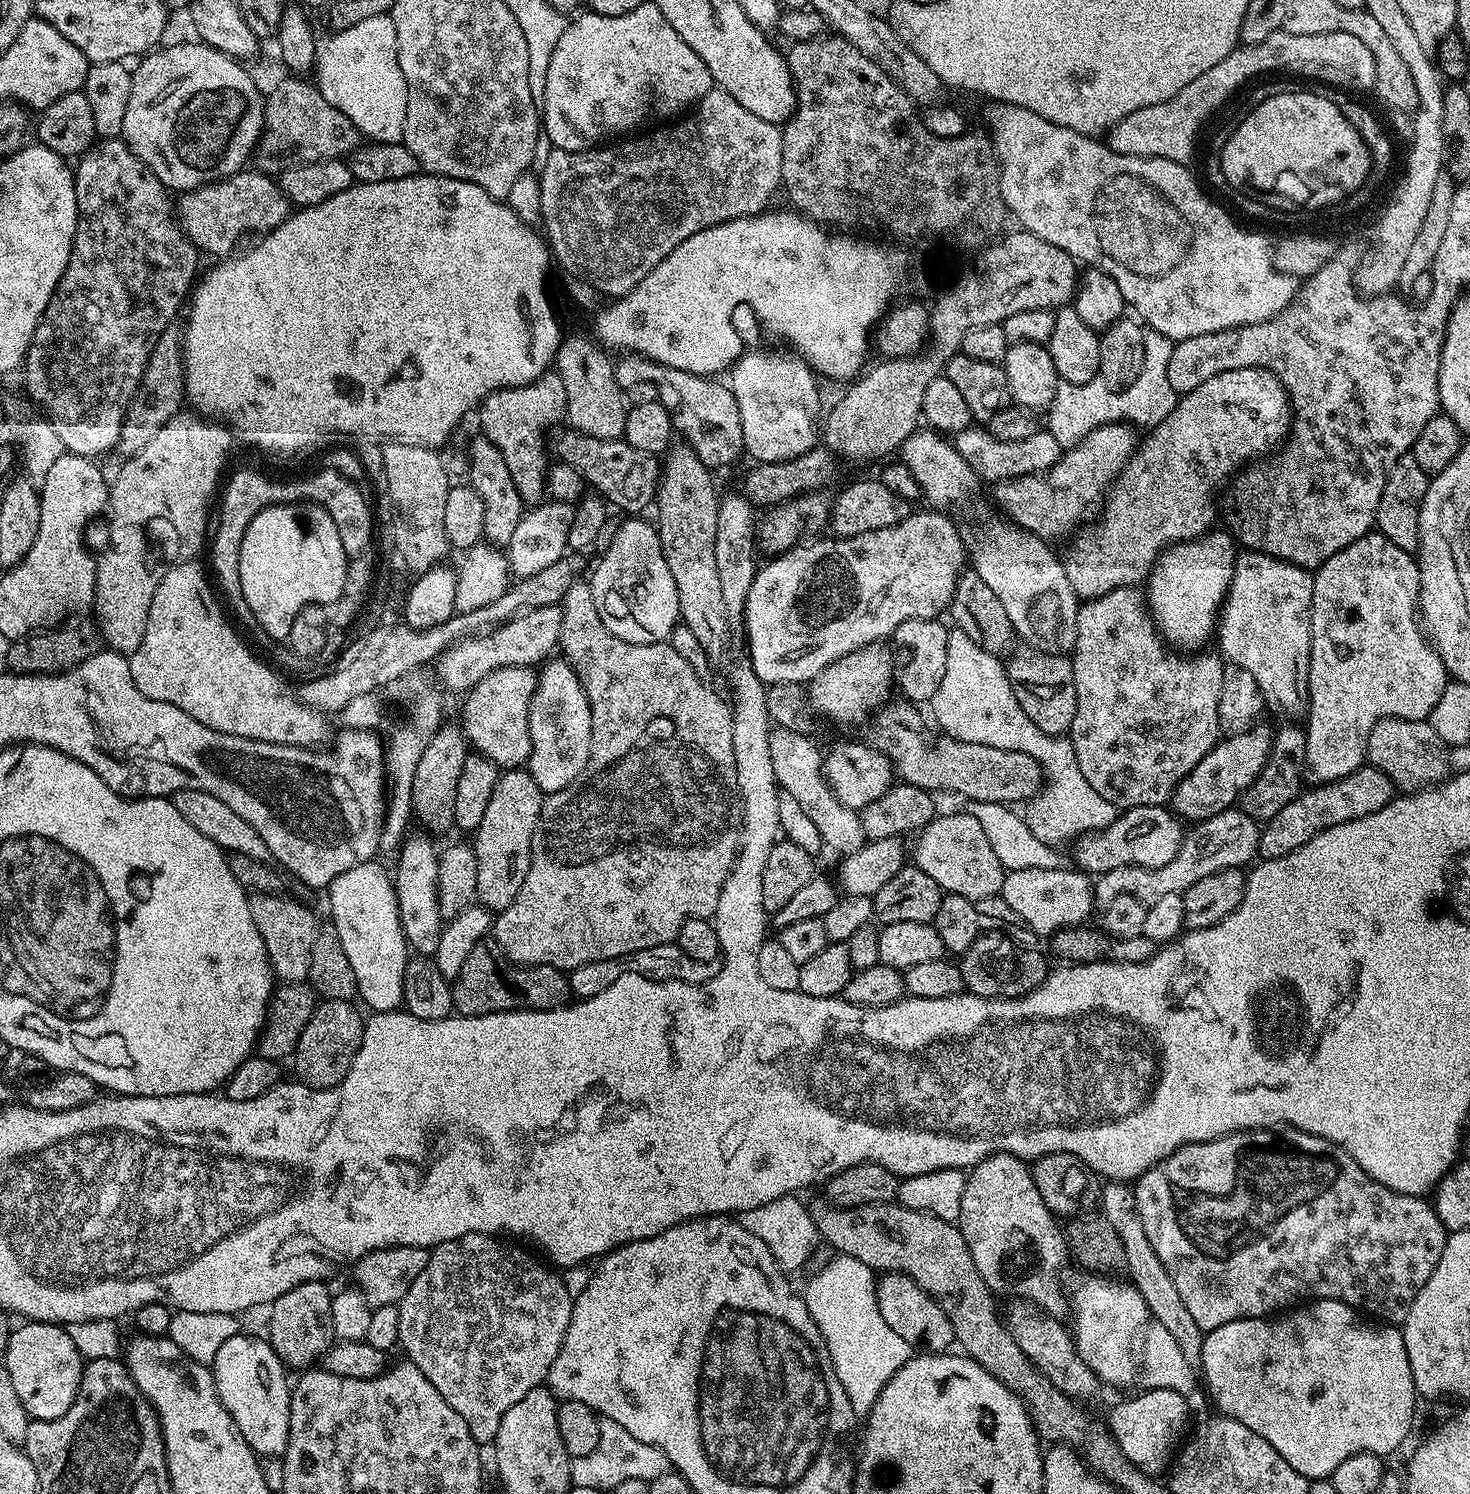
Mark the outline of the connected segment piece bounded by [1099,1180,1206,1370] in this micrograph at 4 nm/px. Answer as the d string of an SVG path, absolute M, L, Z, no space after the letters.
M1113 1180L1105 1183L1100 1190L1100 1207L1103 1219L1114 1226L1118 1233L1118 1239L1124 1247L1124 1265L1128 1272L1132 1287L1142 1294L1142 1302L1146 1302L1149 1317L1155 1323L1161 1324L1170 1334L1174 1334L1174 1342L1178 1342L1178 1350L1182 1350L1182 1355L1186 1357L1186 1362L1190 1362L1192 1369L1200 1367L1202 1358L1202 1342L1206 1333L1194 1322L1190 1310L1186 1310L1182 1298L1178 1295L1178 1289L1174 1287L1174 1282L1170 1274L1166 1274L1166 1266L1162 1266L1162 1258L1154 1254L1154 1246L1150 1246L1150 1238L1146 1238L1146 1229L1142 1227L1142 1214L1138 1214L1138 1202L1131 1183L1122 1180Z

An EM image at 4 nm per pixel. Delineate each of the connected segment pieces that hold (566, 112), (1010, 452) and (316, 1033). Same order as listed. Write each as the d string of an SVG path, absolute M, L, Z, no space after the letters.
M646 2L642 6L638 6L638 10L630 10L630 14L622 14L621 16L603 16L591 10L585 11L585 13L585 16L580 16L577 20L573 19L566 26L566 30L562 30L562 38L558 38L558 46L554 46L554 54L550 57L550 70L546 70L546 94L542 105L542 132L548 137L554 148L570 150L571 152L587 152L589 148L603 145L613 138L620 138L625 134L632 134L637 130L659 125L669 118L679 117L685 110L691 109L713 88L714 81L706 62L702 62L702 58L698 58L698 54L694 54L694 50L690 50L690 46L686 46L686 42L682 42L682 38L678 38L674 26L670 26L670 22L666 22L666 18L662 18L662 10L658 10L655 2Z
M973 426L955 433L954 445L958 454L962 454L966 462L970 462L970 470L974 470L977 478L981 481L992 480L991 482L1013 480L1019 476L1045 472L1059 462L1062 455L1058 438L1054 438L1054 434L1047 430L1038 430L1030 434L1030 438L1022 438L1022 442L1006 442L994 438L994 434L990 434L987 427Z
M321 999L316 1005L302 1038L294 1053L299 1083L309 1084L312 1088L337 1088L352 1068L354 1058L362 1046L365 1017L355 1008L352 1000Z

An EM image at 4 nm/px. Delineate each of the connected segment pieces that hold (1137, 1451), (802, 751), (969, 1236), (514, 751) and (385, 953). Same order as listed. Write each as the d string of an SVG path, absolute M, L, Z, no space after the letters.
M1165 1388L1145 1389L1144 1393L1120 1403L1106 1418L1109 1432L1126 1458L1148 1476L1160 1476L1169 1469L1179 1446L1187 1435L1190 1408L1187 1397Z
M777 725L769 733L770 756L773 763L776 783L781 791L793 795L801 809L805 811L822 834L825 845L845 856L858 851L867 841L859 813L850 807L842 806L832 792L823 774L823 753L802 732L797 729Z
M999 1152L972 1165L966 1176L966 1190L962 1190L958 1227L962 1238L966 1238L966 1246L970 1246L970 1254L974 1258L974 1266L978 1266L978 1274L982 1274L982 1282L986 1282L993 1294L1000 1298L1008 1296L1026 1300L1055 1318L1063 1317L1063 1312L1065 1315L1066 1288L1064 1292L1060 1285L1060 1271L1070 1260L1066 1232L1061 1221L1042 1202L1042 1194L1038 1194L1038 1186L1034 1186L1031 1167L1025 1161L1008 1152Z
M510 666L486 674L474 687L468 689L464 700L464 737L479 755L490 758L497 769L516 770L527 765L532 752L528 711L536 689L537 673L531 667Z
M370 859L346 870L346 874L338 874L338 878L328 884L326 895L332 907L330 922L338 930L342 950L346 950L346 959L354 970L359 999L364 999L372 1012L394 1012L404 1003L404 971L410 959L410 949L402 930L393 873L376 863L375 859Z

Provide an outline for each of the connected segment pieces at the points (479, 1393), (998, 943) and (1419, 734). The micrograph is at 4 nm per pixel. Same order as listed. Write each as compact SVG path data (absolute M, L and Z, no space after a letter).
M467 1232L462 1234L462 1238L450 1238L450 1242L435 1245L429 1251L426 1266L422 1266L422 1274L414 1278L410 1290L406 1290L406 1294L400 1299L398 1305L400 1310L398 1338L400 1339L399 1347L404 1348L403 1355L411 1360L414 1366L418 1366L418 1370L426 1374L430 1386L434 1386L434 1390L438 1390L438 1394L442 1394L442 1398L446 1398L446 1402L450 1402L450 1406L454 1406L454 1410L462 1414L466 1426L470 1426L470 1434L474 1434L476 1443L481 1446L491 1445L495 1441L498 1426L502 1426L502 1414L506 1414L506 1410L510 1410L514 1402L519 1402L525 1394L530 1394L530 1390L541 1387L547 1381L548 1371L554 1364L554 1358L558 1356L558 1350L566 1336L566 1326L570 1326L572 1317L574 1300L566 1292L566 1286L563 1285L561 1277L556 1272L552 1273L553 1269L547 1263L539 1264L530 1253L523 1252L512 1244L515 1243L505 1242L486 1232Z
M988 930L975 940L959 957L960 973L965 989L974 996L991 996L1013 1000L1015 996L1026 996L1048 977L1050 965L1037 949L1017 942L1011 935L1000 930Z
M1386 718L1376 723L1374 730L1370 730L1366 760L1371 767L1382 770L1382 774L1390 778L1393 789L1411 794L1435 788L1449 779L1448 749L1449 745L1438 738L1434 726L1428 720Z

